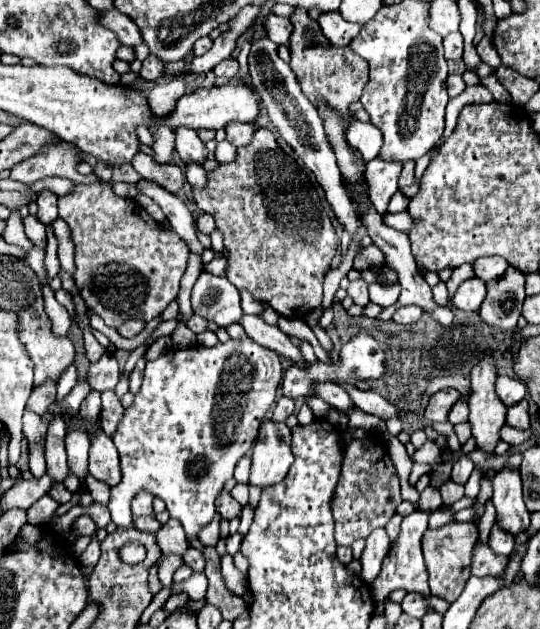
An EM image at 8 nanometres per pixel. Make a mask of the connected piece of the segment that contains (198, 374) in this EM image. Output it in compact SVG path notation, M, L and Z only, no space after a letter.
M248 337L228 339L214 347L194 345L176 349L160 355L156 361L148 361L142 387L112 435L122 469L122 481L110 489L108 509L112 521L118 527L132 527L130 501L138 491L148 491L165 502L170 517L182 523L186 535L198 535L198 531L212 521L216 513L214 501L232 477L236 463L254 445L260 423L276 399L282 373L280 355Z

